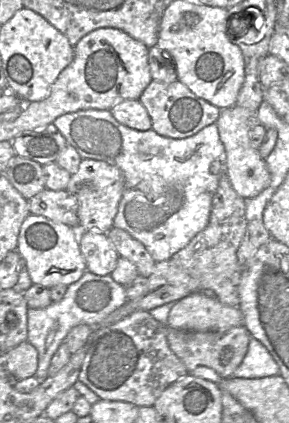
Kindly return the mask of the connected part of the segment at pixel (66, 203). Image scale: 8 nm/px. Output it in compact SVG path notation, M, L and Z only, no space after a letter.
M47 188L28 200L29 212L55 222L78 228L78 216L73 197L66 190Z

